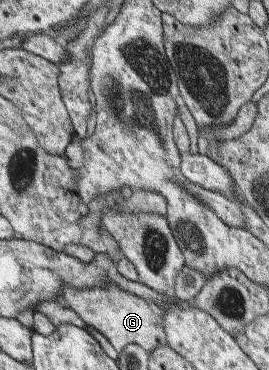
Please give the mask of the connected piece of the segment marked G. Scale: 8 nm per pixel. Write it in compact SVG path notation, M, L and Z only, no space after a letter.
M116 283L108 287L84 287L84 289L66 285L65 298L69 302L69 308L79 313L88 325L102 332L119 353L125 351L131 344L142 345L153 352L158 347L170 343L164 318L165 311Z

